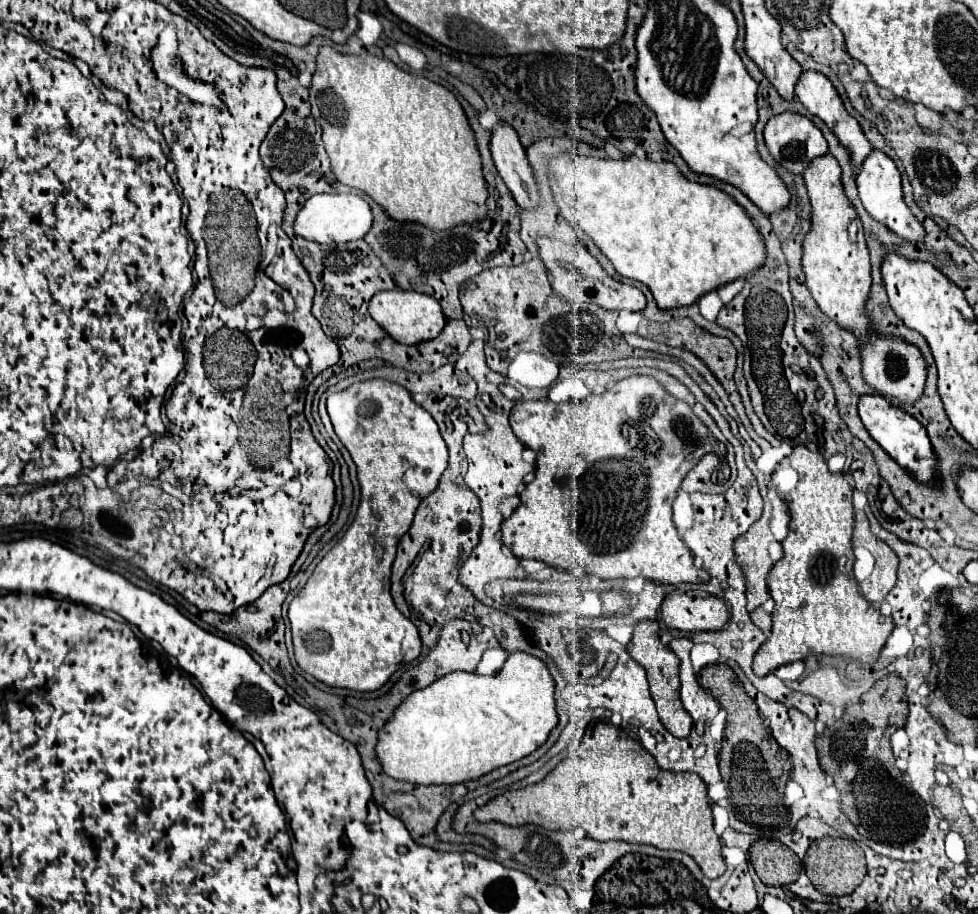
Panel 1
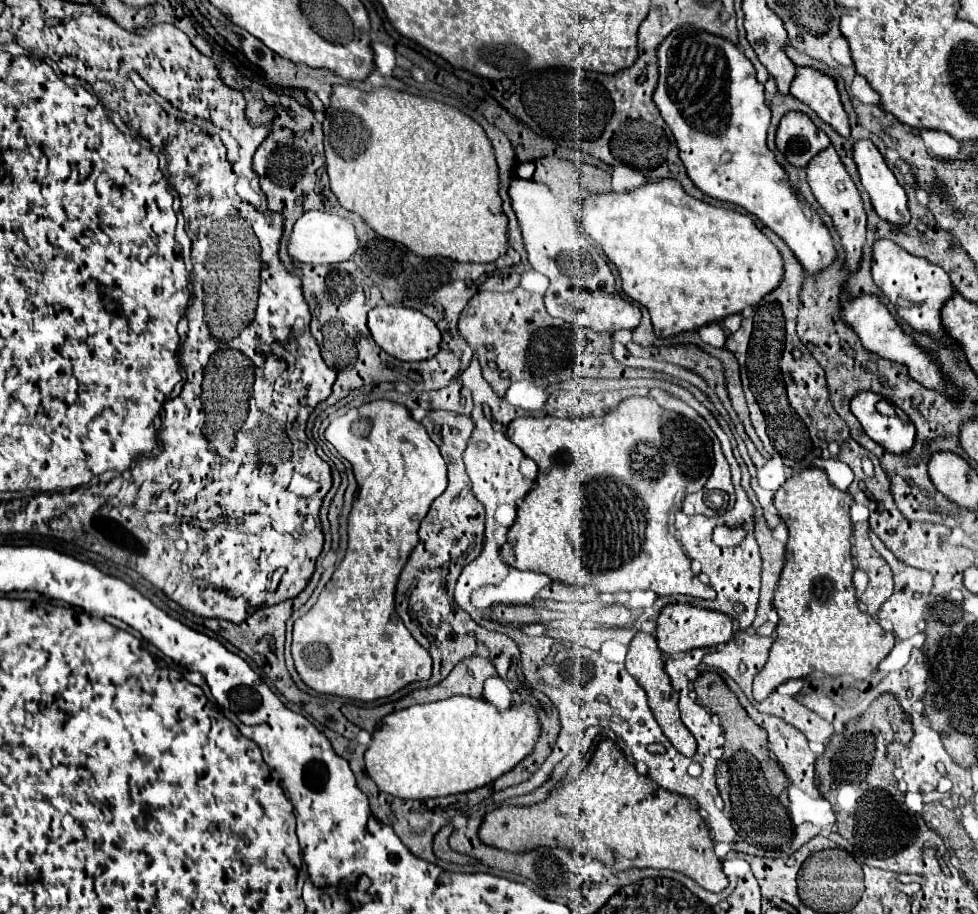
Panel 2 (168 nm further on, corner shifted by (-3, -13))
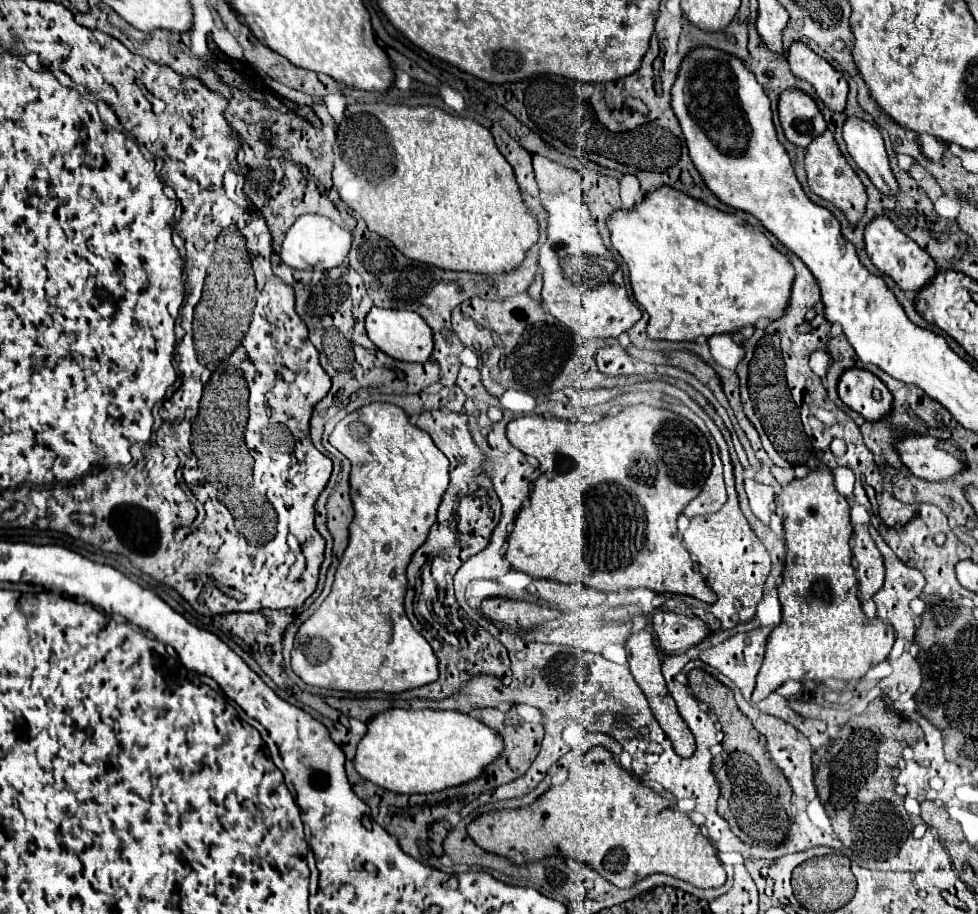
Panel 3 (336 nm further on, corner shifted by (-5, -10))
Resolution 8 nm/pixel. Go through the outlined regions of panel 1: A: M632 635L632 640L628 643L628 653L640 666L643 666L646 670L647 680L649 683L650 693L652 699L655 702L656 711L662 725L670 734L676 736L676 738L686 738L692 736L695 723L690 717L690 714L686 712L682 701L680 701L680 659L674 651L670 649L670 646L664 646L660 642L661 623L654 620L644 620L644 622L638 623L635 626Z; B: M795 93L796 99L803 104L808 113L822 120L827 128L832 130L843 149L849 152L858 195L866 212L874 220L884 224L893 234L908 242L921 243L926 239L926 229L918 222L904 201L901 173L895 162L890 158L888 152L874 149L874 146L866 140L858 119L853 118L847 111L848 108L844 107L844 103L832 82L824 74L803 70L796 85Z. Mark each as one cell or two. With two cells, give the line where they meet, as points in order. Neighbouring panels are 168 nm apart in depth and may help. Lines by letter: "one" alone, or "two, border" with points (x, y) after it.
A: one
B: two, border (874, 150), (860, 163), (859, 171), (855, 176)

